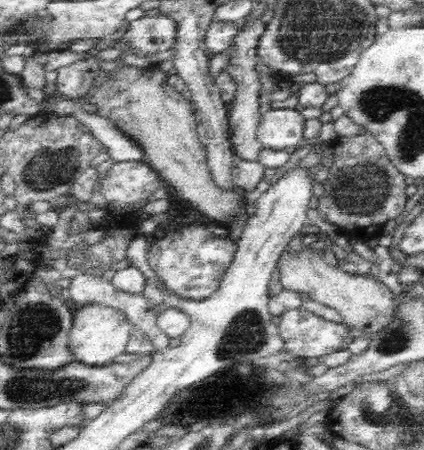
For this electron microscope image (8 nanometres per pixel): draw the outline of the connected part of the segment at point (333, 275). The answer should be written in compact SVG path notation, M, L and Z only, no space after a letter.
M306 241L305 246L292 250L292 246L288 246L288 242L286 242L284 248L280 250L280 254L276 256L276 264L274 264L272 272L276 268L278 282L282 284L283 289L293 290L305 297L315 299L322 306L326 304L336 309L348 325L368 330L368 332L378 330L390 318L390 302L392 302L390 289L376 279L374 272L368 275L354 275L343 271L338 264L339 261L334 253L331 250L326 250L326 247L312 248L312 244Z

